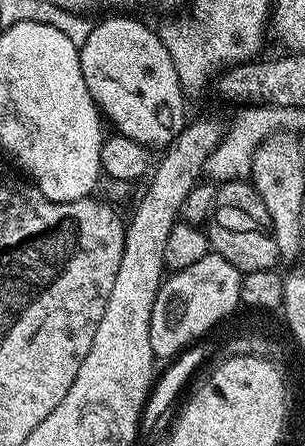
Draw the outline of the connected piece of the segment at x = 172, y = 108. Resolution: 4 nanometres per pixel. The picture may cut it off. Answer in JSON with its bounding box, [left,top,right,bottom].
[78,18,188,148]

